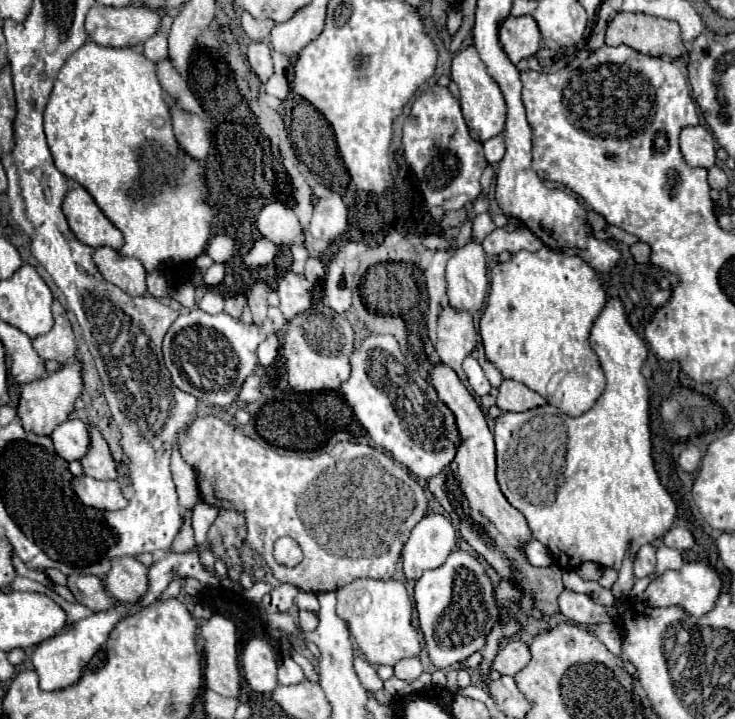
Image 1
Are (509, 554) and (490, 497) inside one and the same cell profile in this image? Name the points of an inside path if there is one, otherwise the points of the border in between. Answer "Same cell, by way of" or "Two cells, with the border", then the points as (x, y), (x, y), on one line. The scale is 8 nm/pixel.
Same cell, by way of (509, 541)

